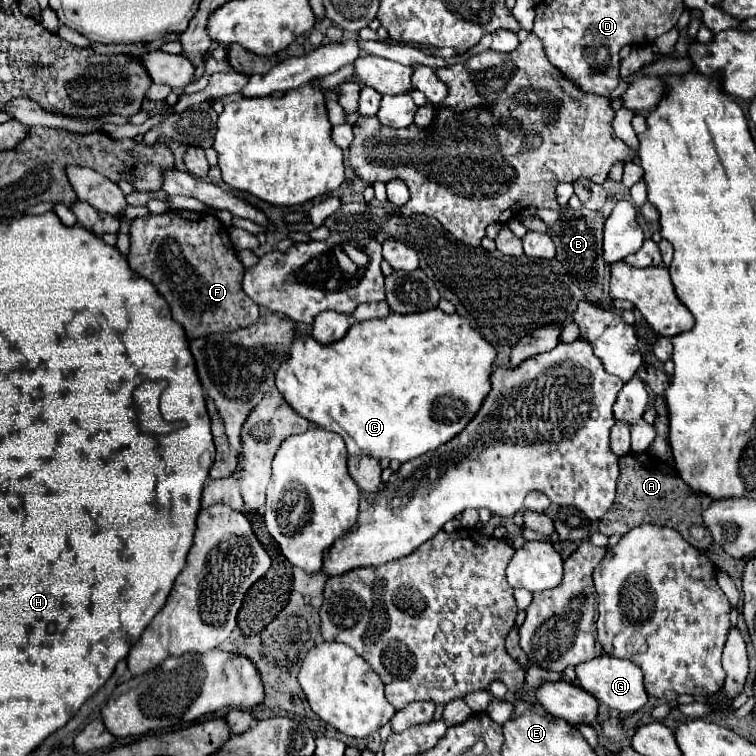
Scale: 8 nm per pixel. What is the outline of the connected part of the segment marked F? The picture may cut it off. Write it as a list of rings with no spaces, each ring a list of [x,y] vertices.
[[[167,210],[163,214],[147,214],[131,222],[131,252],[127,256],[129,266],[149,282],[153,282],[159,294],[171,306],[173,320],[179,322],[187,338],[201,338],[213,332],[233,332],[247,328],[257,322],[259,306],[245,296],[241,288],[243,264],[237,258],[237,252],[229,240],[227,226],[219,222],[213,214],[207,212],[187,212],[187,210]]]

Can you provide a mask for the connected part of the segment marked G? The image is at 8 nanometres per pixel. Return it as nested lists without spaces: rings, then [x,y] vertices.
[[[601,654],[595,660],[579,664],[575,668],[575,672],[577,672],[577,680],[579,680],[581,688],[585,688],[599,702],[607,704],[609,708],[613,708],[621,714],[633,714],[647,702],[647,692],[645,692],[645,686],[643,686],[643,672],[631,660]]]

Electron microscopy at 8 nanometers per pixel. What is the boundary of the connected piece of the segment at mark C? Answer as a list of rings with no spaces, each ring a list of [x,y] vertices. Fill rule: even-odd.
[[[439,308],[427,310],[427,312],[419,312],[419,314],[389,314],[387,318],[377,318],[377,320],[369,320],[369,322],[357,322],[349,328],[349,332],[345,334],[343,340],[333,342],[333,344],[319,344],[315,338],[295,338],[293,346],[291,346],[291,360],[285,362],[279,370],[277,370],[277,378],[275,384],[279,388],[279,392],[283,394],[283,398],[287,400],[287,404],[301,414],[303,418],[307,418],[309,422],[325,428],[325,430],[333,430],[337,434],[343,436],[345,444],[347,444],[347,452],[349,456],[373,456],[377,460],[381,458],[389,458],[389,460],[397,460],[397,462],[407,462],[413,460],[421,454],[433,452],[439,446],[447,444],[449,440],[453,440],[471,420],[473,416],[479,412],[481,402],[487,398],[487,394],[491,392],[491,382],[489,376],[493,372],[493,362],[497,358],[497,350],[477,332],[471,328],[471,324],[459,316],[459,314],[445,314]]]

